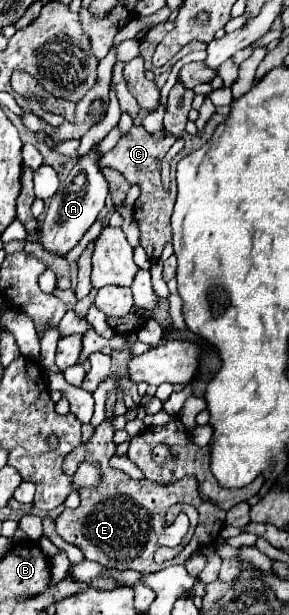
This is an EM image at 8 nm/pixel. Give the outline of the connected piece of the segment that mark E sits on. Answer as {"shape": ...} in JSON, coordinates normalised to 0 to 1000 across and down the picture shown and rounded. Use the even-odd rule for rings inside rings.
{"shape":[[[370,680],[349,693],[329,696],[329,702],[301,722],[280,722],[253,735],[232,738],[232,745],[218,751],[218,767],[232,774],[253,774],[280,751],[329,751],[349,764],[349,787],[329,797],[315,797],[315,793],[273,793],[266,797],[280,807],[273,826],[266,829],[225,829],[190,846],[204,872],[225,881],[266,888],[301,911],[343,914],[349,920],[391,924],[412,930],[474,927],[488,933],[550,930],[592,917],[633,917],[682,891],[730,888],[758,875],[758,865],[779,852],[779,833],[765,826],[751,826],[744,820],[696,813],[696,807],[682,800],[682,784],[668,777],[633,777],[633,780],[612,780],[592,787],[529,787],[522,780],[502,780],[502,777],[495,780],[453,780],[419,764],[384,761],[377,745],[398,738],[391,702],[398,702],[391,683]],[[612,816],[640,816],[640,820],[675,823],[689,833],[689,852],[682,852],[682,862],[668,868],[668,878],[633,891],[626,901],[612,901],[592,914],[543,917],[529,911],[529,901],[557,888],[571,833],[585,829],[585,823],[599,823]]]}

